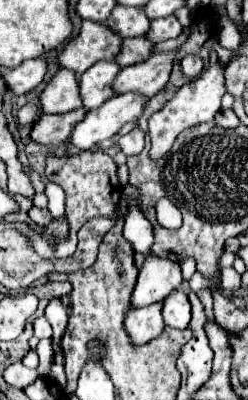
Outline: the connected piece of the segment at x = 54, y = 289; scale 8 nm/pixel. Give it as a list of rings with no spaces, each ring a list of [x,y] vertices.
[[[48,282],[48,284],[42,284],[36,288],[36,294],[40,294],[40,306],[38,306],[38,312],[36,316],[42,316],[44,314],[44,308],[46,304],[52,300],[52,298],[64,298],[68,296],[72,290],[72,284],[70,282]]]

